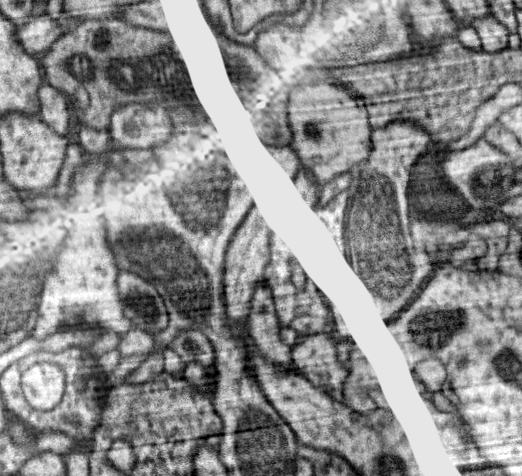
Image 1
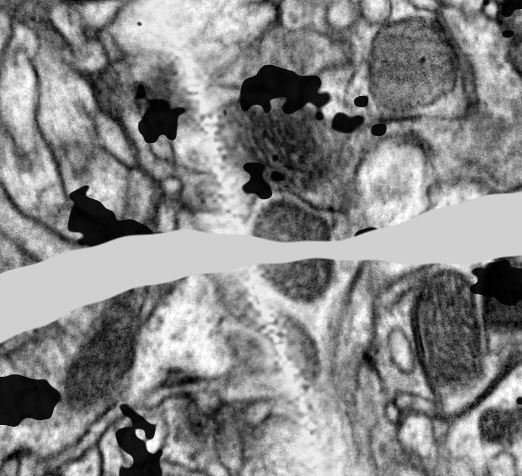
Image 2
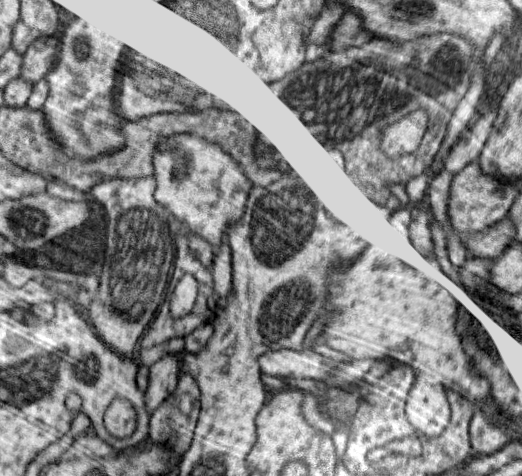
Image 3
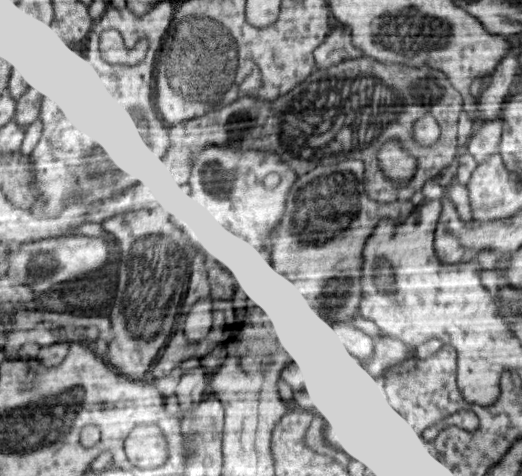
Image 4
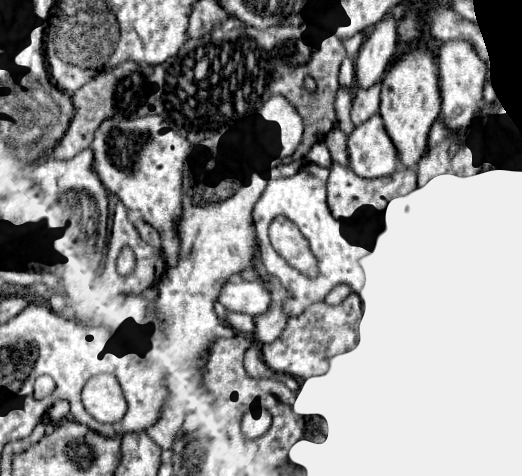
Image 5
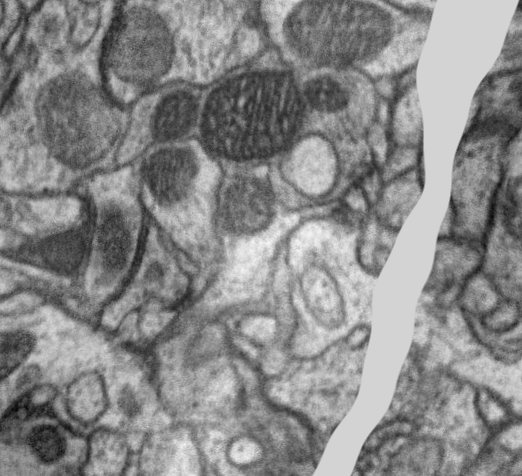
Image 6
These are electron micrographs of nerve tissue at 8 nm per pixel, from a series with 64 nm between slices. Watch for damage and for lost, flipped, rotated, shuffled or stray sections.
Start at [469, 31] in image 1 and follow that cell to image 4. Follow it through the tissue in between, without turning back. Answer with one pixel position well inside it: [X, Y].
[32, 136]

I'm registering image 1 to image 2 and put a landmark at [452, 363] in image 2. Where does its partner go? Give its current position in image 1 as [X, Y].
[380, 264]

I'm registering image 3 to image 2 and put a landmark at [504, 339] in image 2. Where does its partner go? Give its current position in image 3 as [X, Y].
[80, 275]

